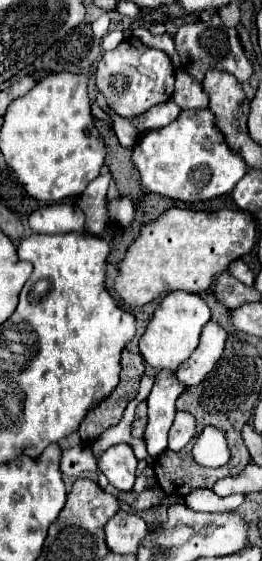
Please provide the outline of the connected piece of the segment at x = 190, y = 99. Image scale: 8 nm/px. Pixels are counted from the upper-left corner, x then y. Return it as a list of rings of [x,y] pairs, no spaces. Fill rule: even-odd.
[[[177,68],[175,92],[173,92],[173,100],[183,110],[195,110],[195,108],[207,108],[209,106],[209,98],[207,98],[207,92],[203,90],[201,82],[195,82],[195,78],[191,78],[191,74],[187,74],[187,70]]]

